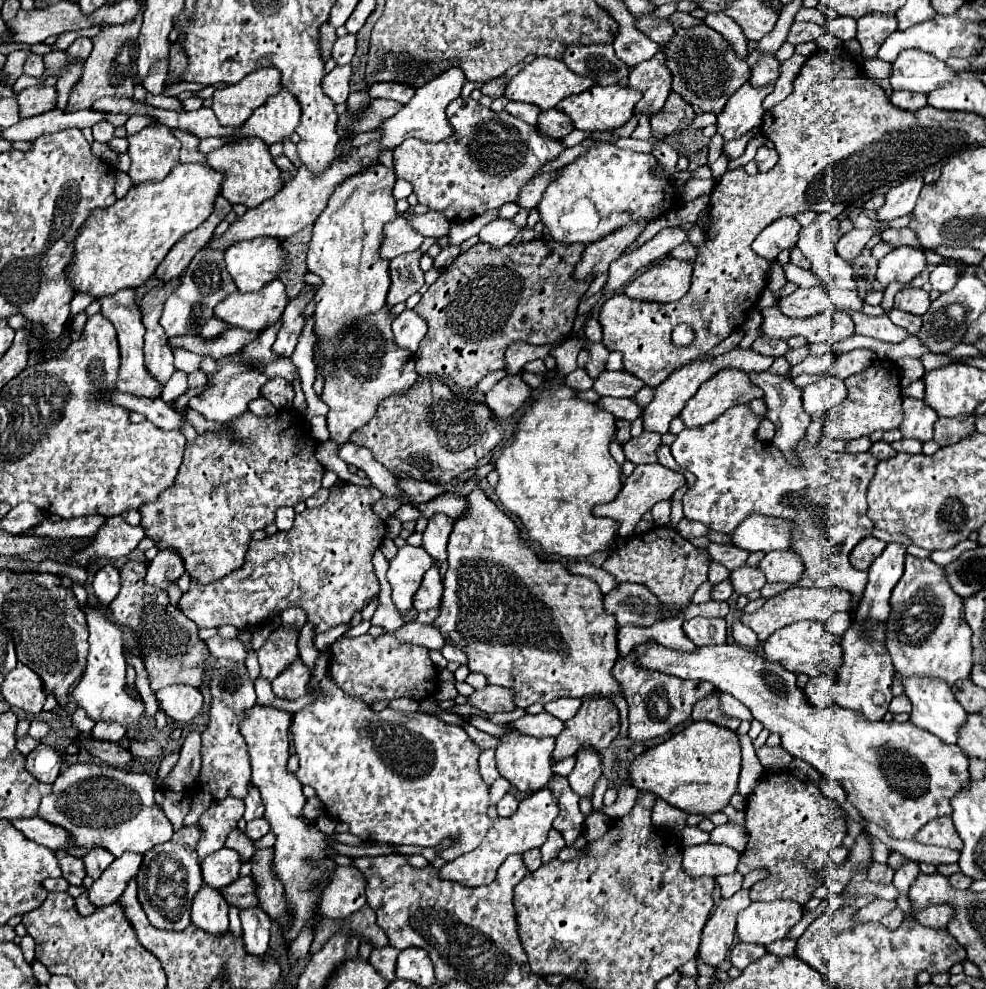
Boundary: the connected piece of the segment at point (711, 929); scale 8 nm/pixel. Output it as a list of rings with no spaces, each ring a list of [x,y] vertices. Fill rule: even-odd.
[[[741,889],[729,899],[721,899],[719,907],[713,911],[713,915],[707,919],[703,933],[701,933],[701,945],[699,945],[699,959],[705,965],[717,967],[725,961],[733,939],[735,939],[735,919],[741,909],[745,909],[751,903],[749,891]]]

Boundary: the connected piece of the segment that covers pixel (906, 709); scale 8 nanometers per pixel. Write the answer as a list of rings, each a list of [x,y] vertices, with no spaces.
[[[899,695],[899,697],[893,697],[889,711],[891,711],[893,715],[895,715],[895,713],[911,713],[911,701],[907,699],[907,695]]]

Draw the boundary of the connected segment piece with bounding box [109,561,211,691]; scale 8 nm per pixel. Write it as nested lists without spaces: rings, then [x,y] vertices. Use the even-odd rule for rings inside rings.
[[[127,561],[121,567],[121,593],[109,605],[109,609],[113,613],[113,619],[115,619],[115,623],[127,625],[127,627],[135,629],[141,635],[141,649],[143,649],[143,655],[145,655],[145,669],[147,669],[153,691],[159,691],[167,685],[177,685],[177,683],[199,687],[201,679],[203,679],[205,663],[211,659],[211,655],[209,655],[205,643],[197,637],[197,625],[191,619],[187,619],[183,615],[183,611],[175,609],[169,603],[167,593],[163,593],[163,591],[159,591],[159,589],[155,589],[155,587],[151,587],[143,581],[145,571],[147,571],[147,563],[141,563],[141,561]]]

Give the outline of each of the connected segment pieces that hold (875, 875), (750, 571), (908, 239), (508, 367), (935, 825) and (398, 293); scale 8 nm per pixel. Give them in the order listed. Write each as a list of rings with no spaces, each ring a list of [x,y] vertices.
[[[873,863],[871,871],[869,871],[869,879],[879,881],[879,883],[891,883],[893,879],[893,869],[889,865],[881,865],[881,863]]]
[[[743,565],[735,571],[731,571],[729,581],[733,583],[733,591],[737,595],[749,595],[753,589],[759,591],[765,585],[765,575],[757,567]]]
[[[885,229],[881,233],[881,241],[889,243],[891,247],[901,247],[901,245],[915,245],[915,247],[919,247],[919,241],[917,241],[915,233],[911,233],[909,229]]]
[[[513,343],[507,353],[505,353],[505,371],[507,373],[521,373],[523,365],[527,361],[533,359],[543,359],[545,355],[549,355],[549,349],[553,345],[543,345],[543,347],[535,347],[535,345],[527,345],[527,343]]]
[[[951,817],[933,819],[915,835],[915,839],[925,845],[939,845],[939,847],[958,851],[963,848],[963,842],[953,825],[953,821],[951,821]]]
[[[413,251],[409,255],[401,255],[389,261],[389,277],[391,277],[391,287],[387,293],[387,305],[397,305],[407,301],[413,293],[417,293],[425,279],[423,271],[419,267],[421,251]]]

